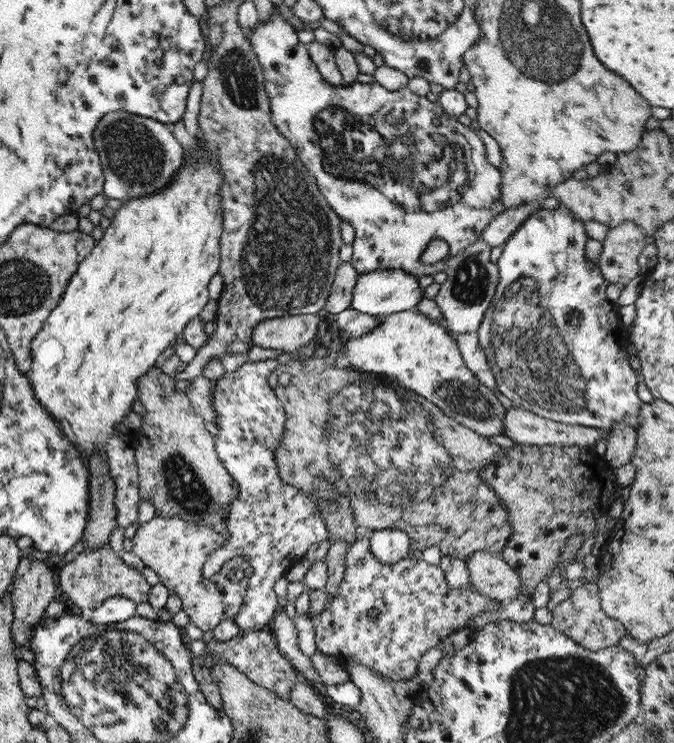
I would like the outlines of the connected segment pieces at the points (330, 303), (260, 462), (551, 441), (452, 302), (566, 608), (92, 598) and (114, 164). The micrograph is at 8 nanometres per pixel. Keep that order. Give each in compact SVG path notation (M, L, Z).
M341 262L336 269L327 300L322 309L329 314L337 315L349 308L357 276L357 272L349 262Z
M276 358L263 361L247 361L235 371L226 372L214 380L211 403L215 409L214 449L217 458L225 467L227 474L235 481L237 494L226 506L224 529L229 532L229 540L209 553L202 566L204 578L214 575L230 558L244 557L251 565L252 573L248 578L244 601L236 614L235 624L240 630L266 630L277 610L277 596L273 584L284 576L286 570L304 558L309 546L327 540L324 520L320 516L316 502L297 487L288 485L278 473L274 450L278 447L284 431L284 409L275 397L274 389L268 383L271 371L278 365Z
M520 407L507 408L502 425L502 435L517 445L577 445L587 448L594 446L601 437L608 436L607 430L543 419Z
M478 238L467 248L456 254L449 253L443 259L446 279L433 302L441 313L443 327L449 333L471 334L479 329L480 319L491 304L498 280L497 268L489 261L489 250L487 243Z
M585 581L583 585L573 589L570 597L558 603L551 610L551 614L550 625L555 630L567 635L579 646L593 652L605 649L608 646L617 645L621 636L627 636L623 625L614 618L609 618L603 610L601 610L597 585L589 581Z
M109 545L96 549L83 549L70 562L59 564L57 582L62 593L67 596L67 603L73 610L79 612L97 608L109 597L128 598L135 604L145 602L150 588L143 575L123 563Z
M124 110L105 114L95 125L92 139L102 168L102 193L122 203L168 186L184 161L184 150L168 125Z

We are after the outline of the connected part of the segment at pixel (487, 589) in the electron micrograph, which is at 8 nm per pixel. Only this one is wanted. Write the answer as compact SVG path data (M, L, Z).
M475 551L464 563L470 586L488 599L501 603L521 596L518 574L498 554Z

